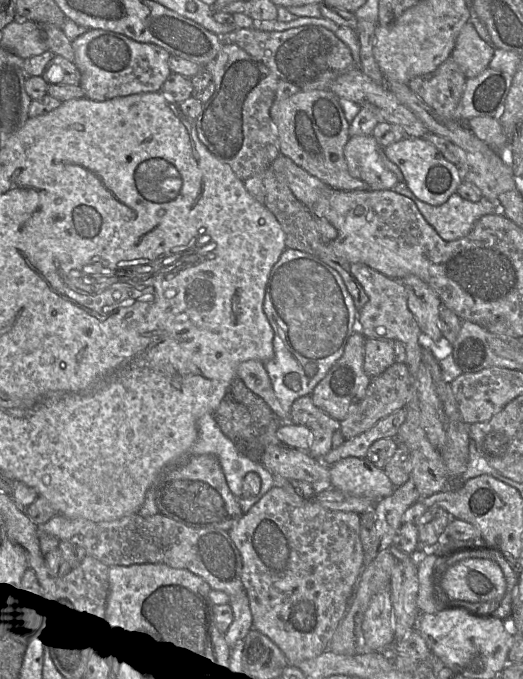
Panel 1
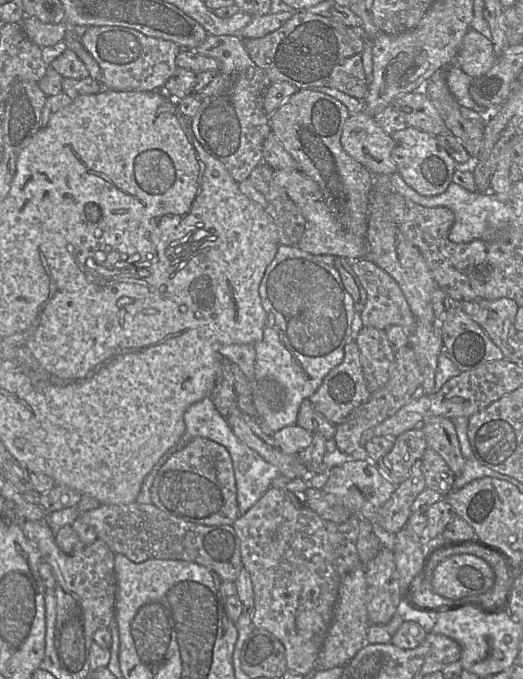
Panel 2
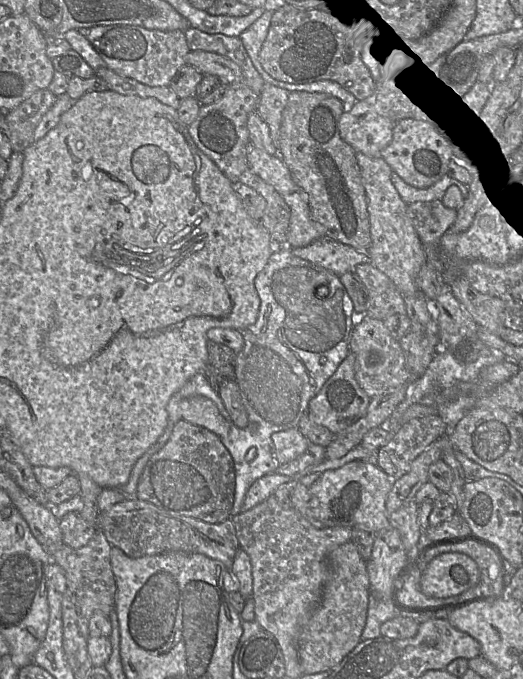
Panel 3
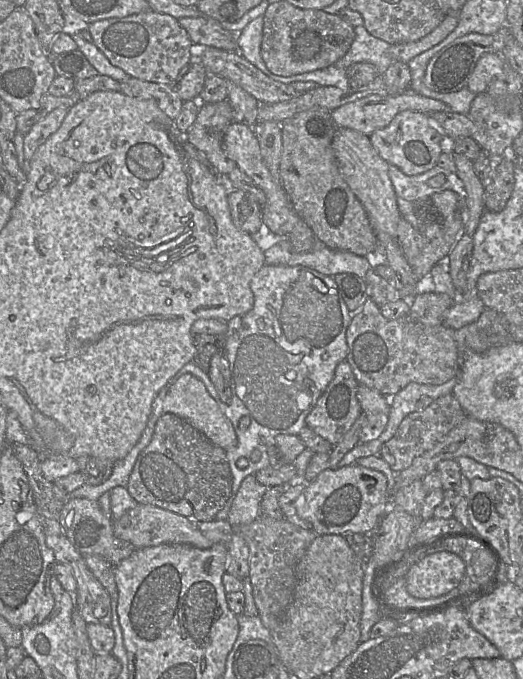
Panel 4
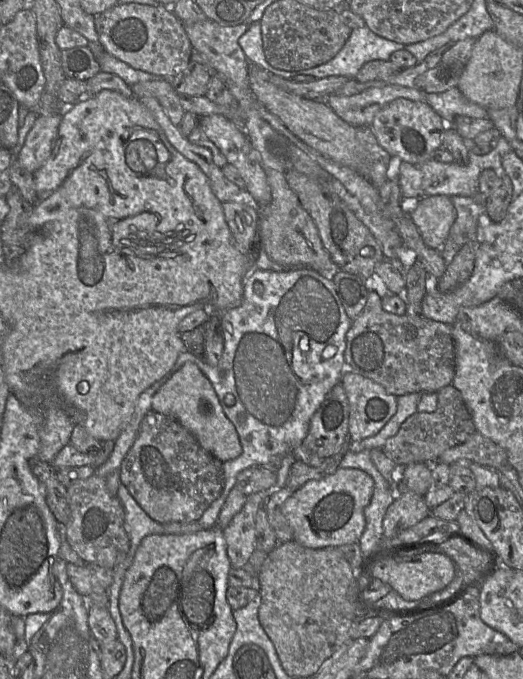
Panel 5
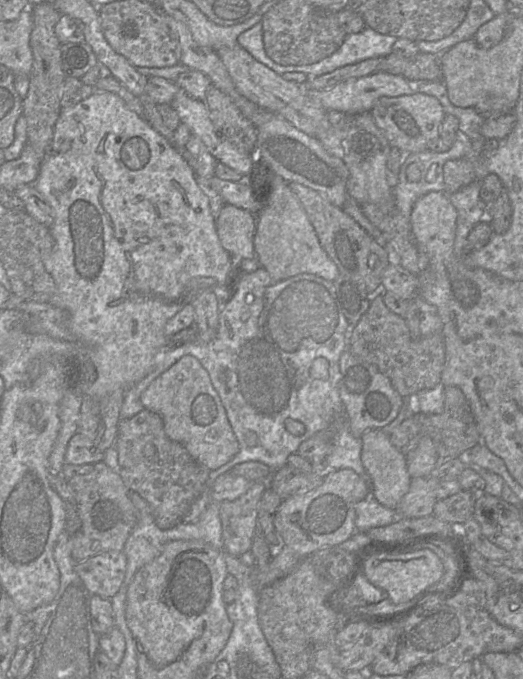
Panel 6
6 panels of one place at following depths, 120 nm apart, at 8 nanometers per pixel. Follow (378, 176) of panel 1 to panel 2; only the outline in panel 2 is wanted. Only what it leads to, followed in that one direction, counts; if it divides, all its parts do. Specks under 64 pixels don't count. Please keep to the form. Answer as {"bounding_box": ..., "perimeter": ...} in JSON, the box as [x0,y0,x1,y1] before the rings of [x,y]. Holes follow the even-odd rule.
{"bounding_box":[340,111,397,176],"perimeter":[[[364,111],[349,115],[340,141],[344,150],[374,176],[397,172],[391,157],[391,136],[383,131],[374,117]]]}

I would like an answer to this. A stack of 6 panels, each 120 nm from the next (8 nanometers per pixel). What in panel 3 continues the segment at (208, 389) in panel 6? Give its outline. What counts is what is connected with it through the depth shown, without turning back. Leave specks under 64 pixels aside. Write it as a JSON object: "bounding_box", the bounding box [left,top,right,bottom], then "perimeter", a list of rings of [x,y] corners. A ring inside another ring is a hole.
{"bounding_box":[179,396,229,439],"perimeter":[[[203,396],[183,399],[179,404],[182,420],[209,430],[220,439],[229,435],[229,425],[219,413],[215,403]]]}

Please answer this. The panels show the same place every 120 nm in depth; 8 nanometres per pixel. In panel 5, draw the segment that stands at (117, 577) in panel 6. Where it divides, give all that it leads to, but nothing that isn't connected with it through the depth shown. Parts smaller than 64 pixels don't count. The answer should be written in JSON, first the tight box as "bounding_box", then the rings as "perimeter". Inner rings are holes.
{"bounding_box":[67,563,113,597],"perimeter":[[[67,563],[67,575],[75,590],[83,597],[91,594],[108,594],[113,582],[113,570],[92,563]]]}

